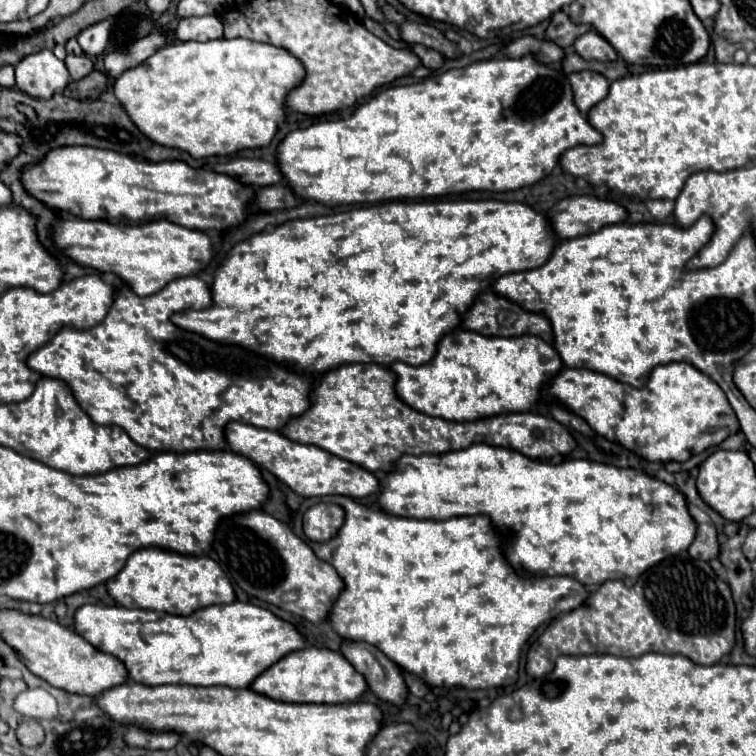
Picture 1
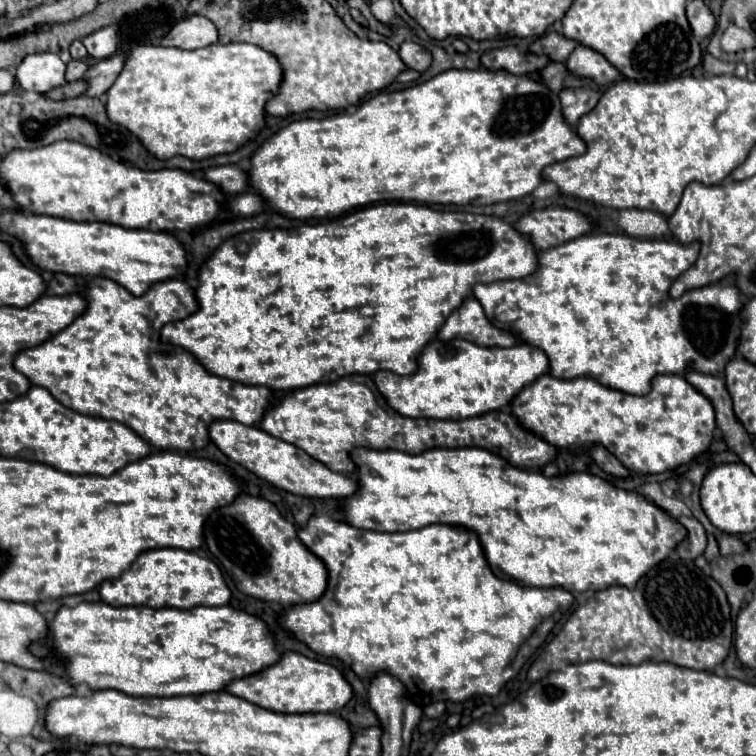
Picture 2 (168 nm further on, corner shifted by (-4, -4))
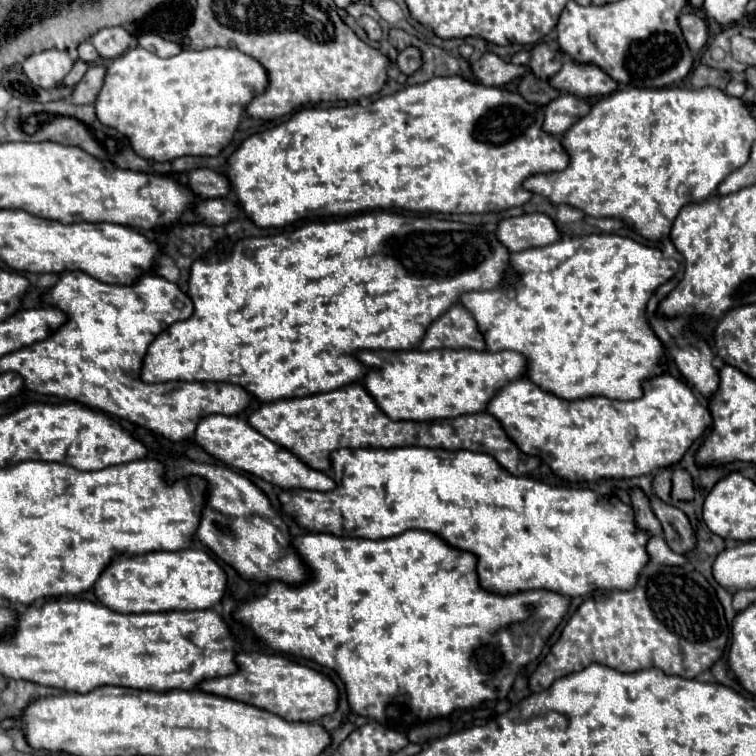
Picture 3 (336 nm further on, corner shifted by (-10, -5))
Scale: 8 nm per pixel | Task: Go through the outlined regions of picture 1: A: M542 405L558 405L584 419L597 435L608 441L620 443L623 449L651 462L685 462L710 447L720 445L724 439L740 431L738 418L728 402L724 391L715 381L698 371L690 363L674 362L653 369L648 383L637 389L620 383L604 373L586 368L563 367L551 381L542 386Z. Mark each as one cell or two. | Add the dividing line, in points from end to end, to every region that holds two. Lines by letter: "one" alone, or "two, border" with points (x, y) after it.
A: one

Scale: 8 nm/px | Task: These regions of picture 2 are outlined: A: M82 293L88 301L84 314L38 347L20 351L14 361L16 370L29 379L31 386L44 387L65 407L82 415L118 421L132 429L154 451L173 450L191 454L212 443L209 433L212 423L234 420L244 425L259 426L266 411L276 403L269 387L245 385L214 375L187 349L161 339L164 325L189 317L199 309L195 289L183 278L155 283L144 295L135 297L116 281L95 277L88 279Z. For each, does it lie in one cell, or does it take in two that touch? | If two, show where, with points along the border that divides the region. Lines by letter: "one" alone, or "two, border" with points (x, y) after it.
A: one

